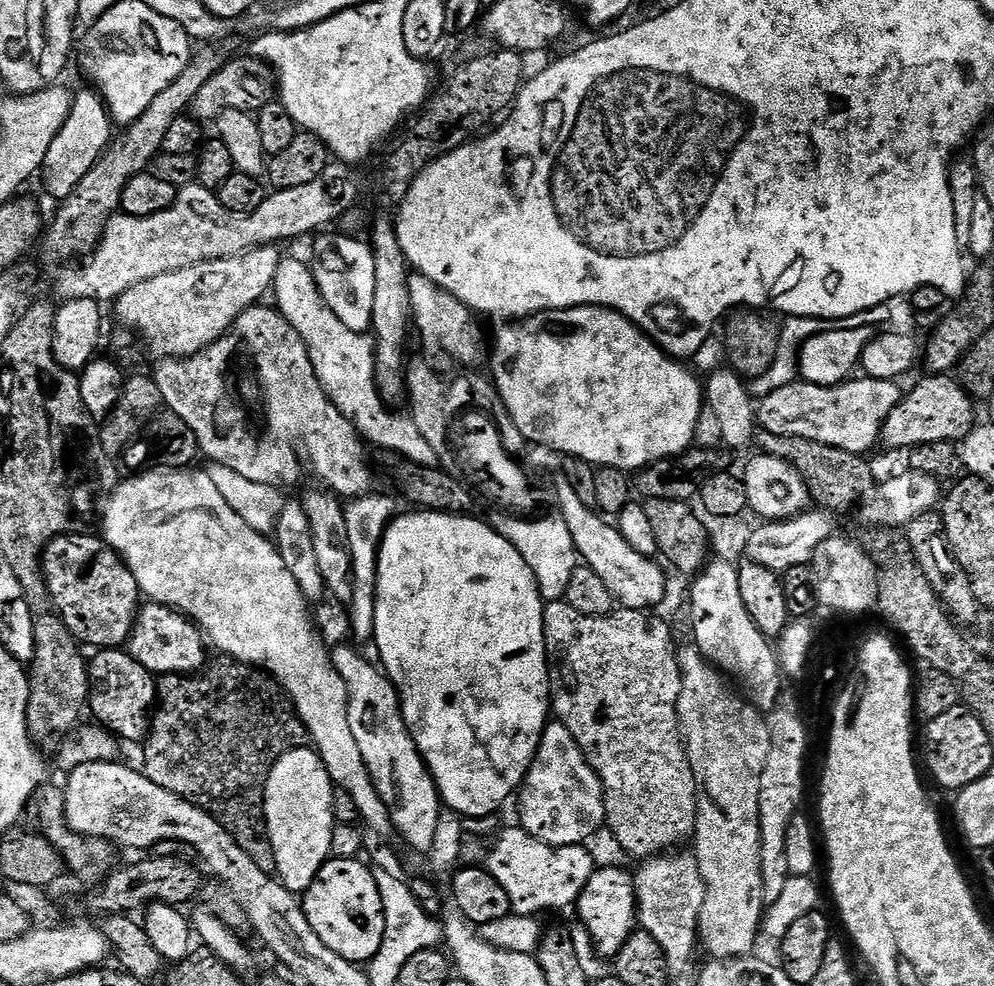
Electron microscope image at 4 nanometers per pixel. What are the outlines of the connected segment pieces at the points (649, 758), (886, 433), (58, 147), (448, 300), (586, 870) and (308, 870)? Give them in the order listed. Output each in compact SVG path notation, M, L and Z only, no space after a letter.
M552 602L544 610L544 641L548 647L548 662L550 665L550 708L555 719L570 730L574 742L588 759L589 766L600 775L604 784L604 818L607 831L616 835L616 840L632 856L649 858L667 853L675 849L675 844L686 841L696 829L697 793L696 777L692 774L691 763L688 761L688 752L682 739L679 714L676 703L679 701L681 672L677 656L678 644L672 641L672 632L660 620L655 620L647 611L614 610L608 616L587 616L578 614L574 606L563 602Z
M928 374L900 397L898 406L890 410L880 440L888 448L911 450L926 443L959 442L977 427L974 400L960 382L948 374Z
M95 89L79 90L73 95L71 111L59 130L59 134L51 141L40 171L40 179L47 194L62 202L73 193L78 182L89 173L98 158L111 144L114 136L114 124L104 104Z
M412 274L408 277L408 290L410 292L410 306L412 307L411 323L418 331L424 335L424 344L432 352L441 352L444 356L449 356L452 360L457 360L460 364L480 364L486 360L486 344L476 333L476 328L472 325L474 313L458 298L434 282L430 282L425 276Z
M513 826L493 842L486 867L491 876L498 878L502 890L506 890L515 915L539 917L540 912L548 912L551 908L568 908L571 904L573 907L586 882L596 873L598 861L584 844L555 848L534 838L525 828Z
M296 752L296 755L288 756L276 768L275 776L272 776L266 819L270 842L274 846L275 875L280 883L286 886L286 890L297 894L307 892L320 867L327 864L333 855L332 835L338 825L338 818L336 818L335 810L332 809L332 792L334 793L332 779L317 752L311 755L308 755L308 752Z

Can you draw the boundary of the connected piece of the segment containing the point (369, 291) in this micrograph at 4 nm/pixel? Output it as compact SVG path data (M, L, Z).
M348 234L328 236L316 248L316 264L311 265L316 287L328 309L346 330L367 333L372 326L374 306L374 258L371 247Z

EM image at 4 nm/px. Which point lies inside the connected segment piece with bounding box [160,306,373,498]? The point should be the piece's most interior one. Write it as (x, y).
(197, 393)

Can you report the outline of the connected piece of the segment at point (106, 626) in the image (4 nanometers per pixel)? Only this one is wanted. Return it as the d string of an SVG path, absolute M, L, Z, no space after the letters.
M80 535L58 536L44 550L42 571L52 595L52 607L81 645L93 644L96 650L120 648L127 645L136 626L142 607L140 587L103 539Z

